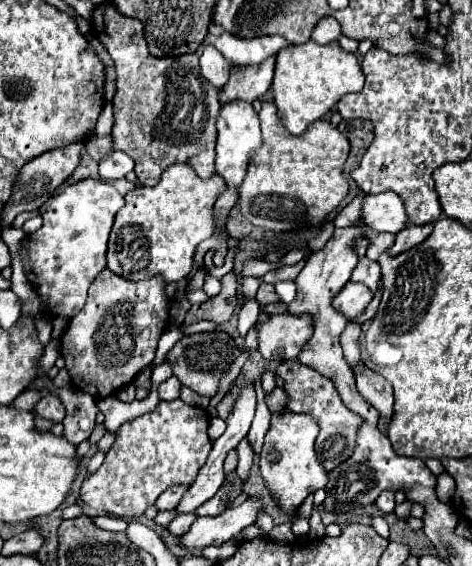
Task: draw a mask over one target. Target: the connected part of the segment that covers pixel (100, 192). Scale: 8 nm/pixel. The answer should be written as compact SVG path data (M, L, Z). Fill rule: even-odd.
M83 179L79 183L69 185L59 195L51 197L49 207L43 211L43 227L21 241L21 259L23 259L25 273L31 285L37 289L37 293L47 299L45 313L49 317L57 317L57 315L73 317L83 309L91 281L95 279L99 271L105 269L105 263L107 263L105 253L107 253L111 223L113 223L115 213L121 207L123 207L123 195L115 187L99 179Z

